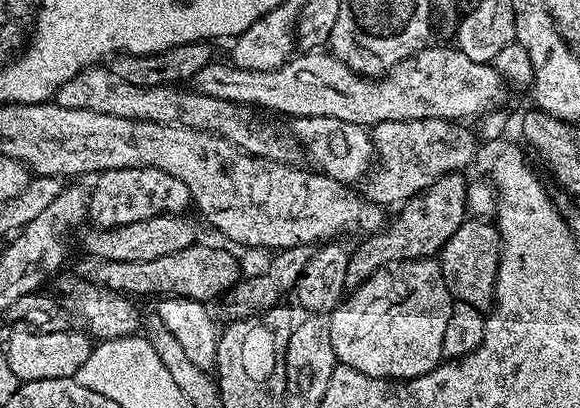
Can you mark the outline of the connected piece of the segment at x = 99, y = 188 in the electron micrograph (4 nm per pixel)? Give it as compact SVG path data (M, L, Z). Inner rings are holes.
M131 167L130 169L108 169L96 178L97 186L88 194L88 220L94 226L103 229L117 229L127 223L135 223L143 219L158 217L164 213L178 215L190 208L191 198L187 191L187 183L175 179L175 175L167 175L167 171L159 171L151 167Z

